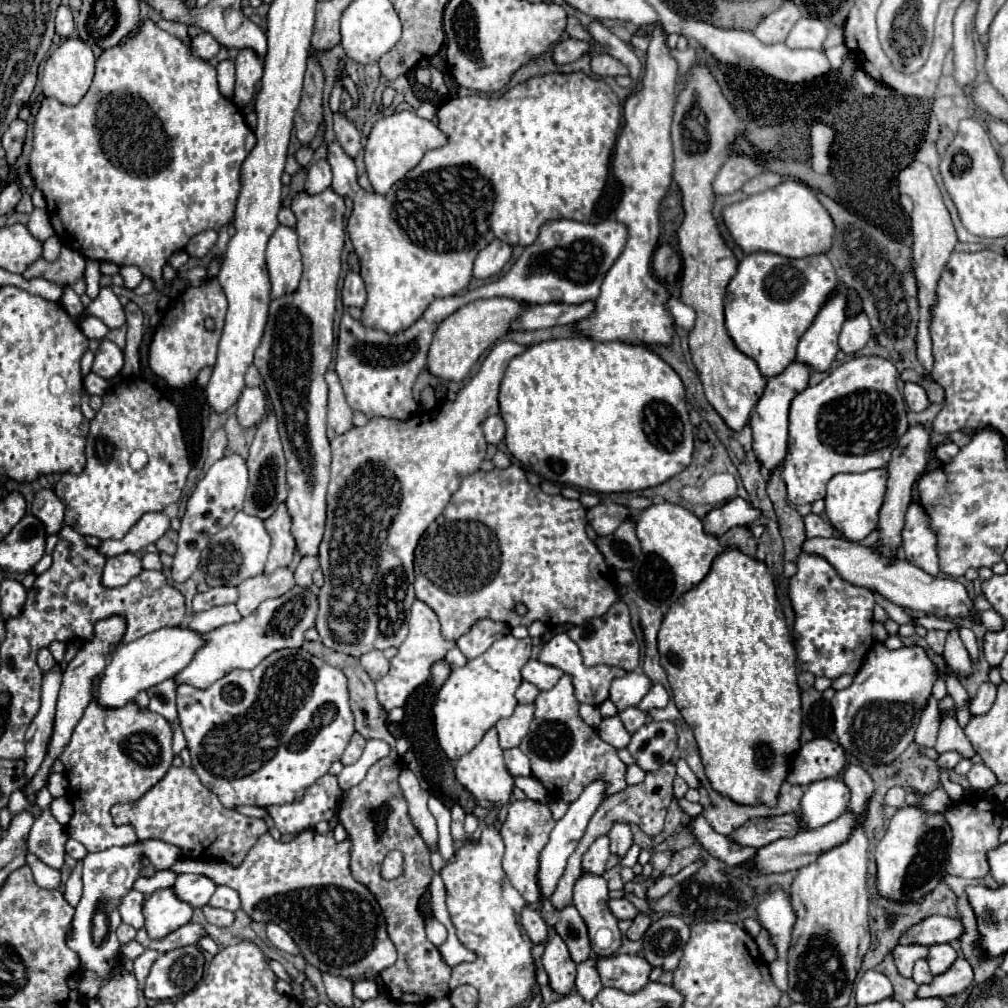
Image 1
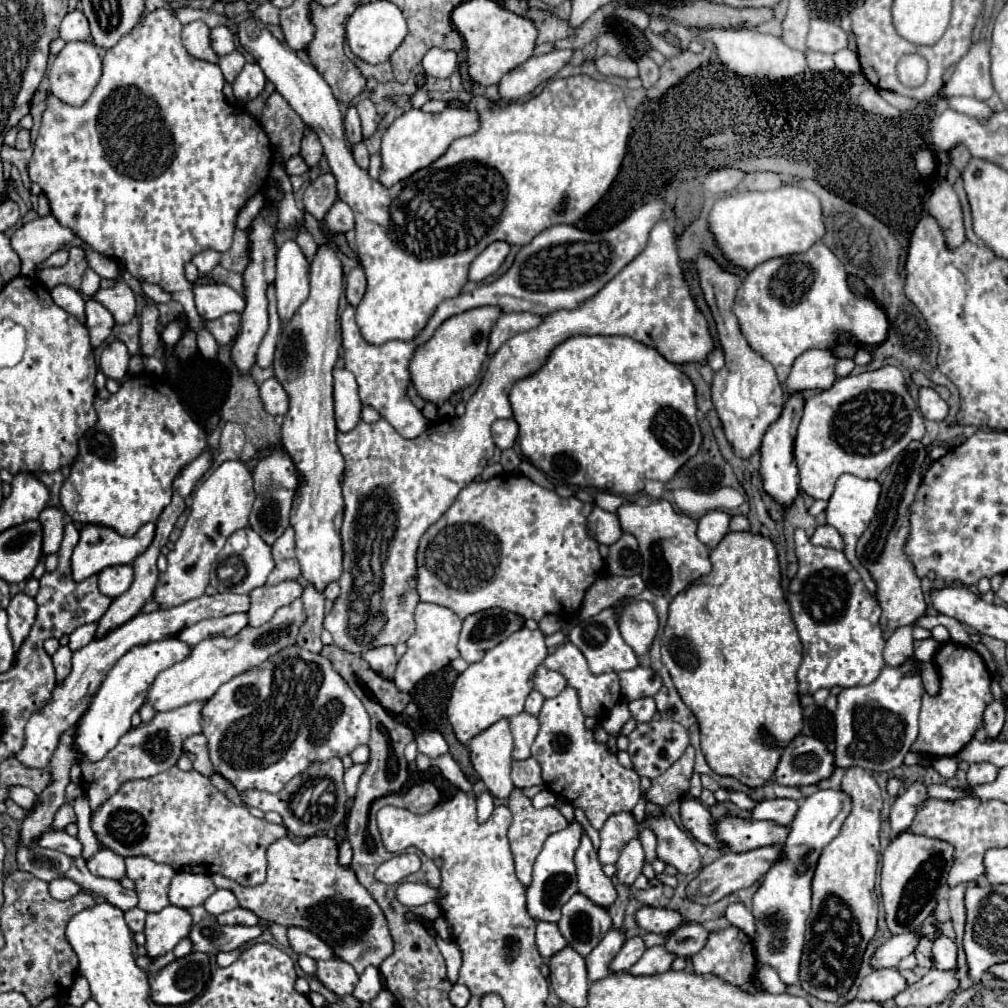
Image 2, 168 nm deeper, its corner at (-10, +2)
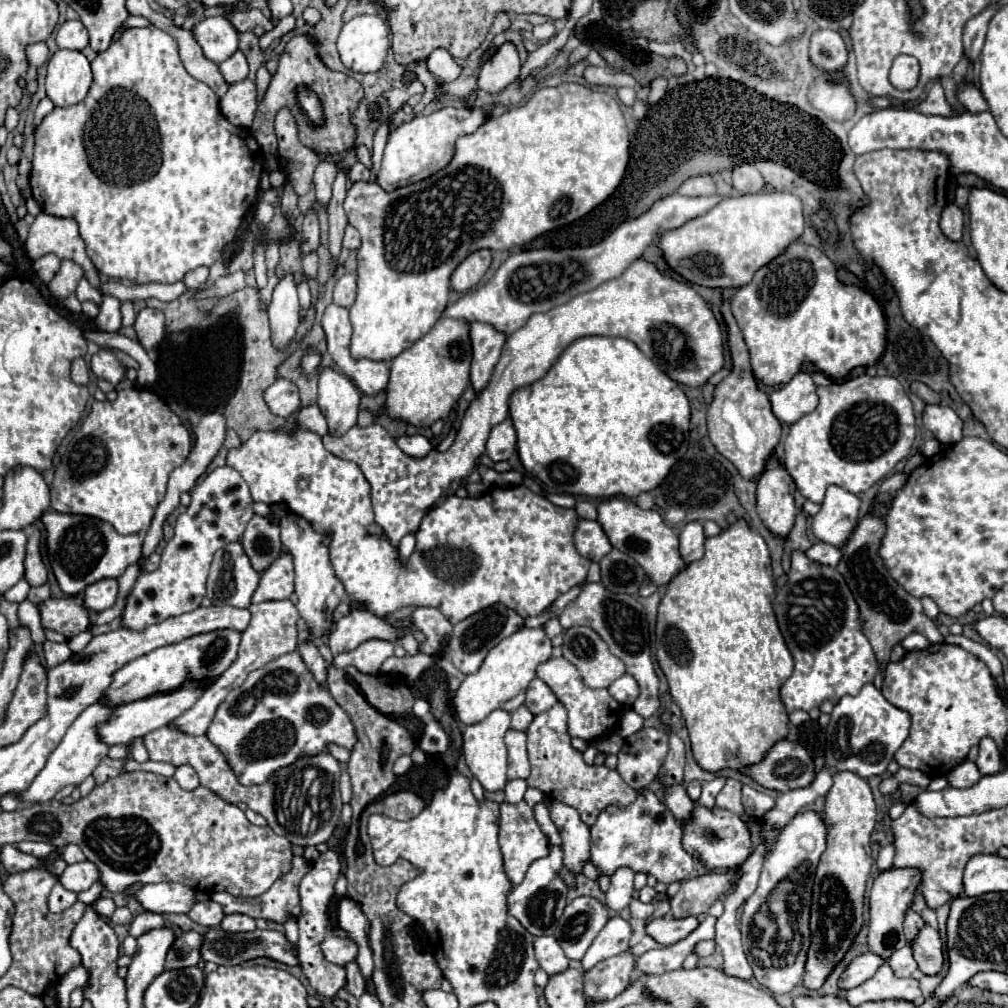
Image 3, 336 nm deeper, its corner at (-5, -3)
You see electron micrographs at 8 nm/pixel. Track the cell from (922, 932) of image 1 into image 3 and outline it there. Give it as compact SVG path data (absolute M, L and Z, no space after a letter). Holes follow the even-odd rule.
M864 953L864 955L856 957L848 965L848 969L842 973L838 987L840 989L852 989L852 987L864 983L866 979L872 979L882 963L886 963L886 959L882 959L880 955L874 955L874 953Z

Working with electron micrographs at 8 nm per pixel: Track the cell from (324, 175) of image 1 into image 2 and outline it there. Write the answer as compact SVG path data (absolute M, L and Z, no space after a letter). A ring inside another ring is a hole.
M323 174L319 176L315 182L311 182L305 190L303 196L303 204L305 210L317 220L321 222L325 218L325 214L329 212L329 208L333 206L333 202L337 200L337 182L333 178L333 174Z

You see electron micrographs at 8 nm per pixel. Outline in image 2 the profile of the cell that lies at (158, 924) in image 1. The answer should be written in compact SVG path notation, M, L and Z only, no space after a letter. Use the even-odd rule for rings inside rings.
M167 906L161 912L147 914L145 922L145 948L147 956L159 958L167 952L171 952L179 940L189 936L191 932L191 914L177 906Z

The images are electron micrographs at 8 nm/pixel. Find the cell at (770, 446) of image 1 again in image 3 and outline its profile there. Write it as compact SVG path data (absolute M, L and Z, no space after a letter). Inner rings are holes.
M770 455L766 467L758 479L758 515L764 525L778 537L786 537L796 519L794 505L794 479L786 471L784 463L776 455Z

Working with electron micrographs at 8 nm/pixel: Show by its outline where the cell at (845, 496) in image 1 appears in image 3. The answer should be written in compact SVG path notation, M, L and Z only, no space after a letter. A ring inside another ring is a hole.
M830 485L820 511L812 519L814 535L834 547L846 545L848 537L858 525L860 505L862 503L854 493L838 485Z

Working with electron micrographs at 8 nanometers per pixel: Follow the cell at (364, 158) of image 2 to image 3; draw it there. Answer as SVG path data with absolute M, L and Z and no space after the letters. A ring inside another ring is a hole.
M358 161L356 165L350 167L348 177L350 177L350 181L368 181L368 179L370 179L370 171Z

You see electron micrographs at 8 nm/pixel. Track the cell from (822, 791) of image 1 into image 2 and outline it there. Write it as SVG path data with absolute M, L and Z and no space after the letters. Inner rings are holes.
M817 790L803 800L787 840L781 846L781 858L765 872L759 890L753 896L753 918L757 936L753 938L755 958L769 964L785 984L799 984L799 960L805 944L805 928L811 912L811 880L823 848L839 834L841 824L851 812L851 798L841 790Z

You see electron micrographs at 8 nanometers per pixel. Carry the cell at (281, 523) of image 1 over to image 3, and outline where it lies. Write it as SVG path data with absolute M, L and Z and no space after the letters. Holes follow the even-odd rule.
M280 551L278 559L262 573L260 585L254 591L252 603L272 601L272 599L288 599L294 591L294 565L292 555L288 551Z

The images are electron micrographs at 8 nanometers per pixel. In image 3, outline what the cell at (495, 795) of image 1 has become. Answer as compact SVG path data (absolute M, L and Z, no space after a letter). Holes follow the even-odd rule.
M496 709L492 711L484 721L476 725L468 725L464 729L464 757L466 765L472 771L472 775L480 781L484 791L502 791L506 787L506 745L504 745L504 735L510 729L510 713Z

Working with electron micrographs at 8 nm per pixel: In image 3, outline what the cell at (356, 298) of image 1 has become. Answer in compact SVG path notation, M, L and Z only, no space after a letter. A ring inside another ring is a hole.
M346 273L336 283L333 301L348 309L348 307L352 307L354 299L356 299L356 275Z

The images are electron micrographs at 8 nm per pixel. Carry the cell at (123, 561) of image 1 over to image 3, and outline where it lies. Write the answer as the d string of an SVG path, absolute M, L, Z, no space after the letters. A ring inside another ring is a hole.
M102 579L102 583L92 583L84 591L84 603L90 611L104 611L114 607L118 597L118 581L116 579Z

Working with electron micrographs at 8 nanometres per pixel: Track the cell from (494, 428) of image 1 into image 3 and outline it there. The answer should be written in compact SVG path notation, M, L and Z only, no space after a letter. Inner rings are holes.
M510 419L498 423L496 427L492 427L488 441L486 441L486 455L498 463L504 459L510 459L510 455L516 449L516 431Z

